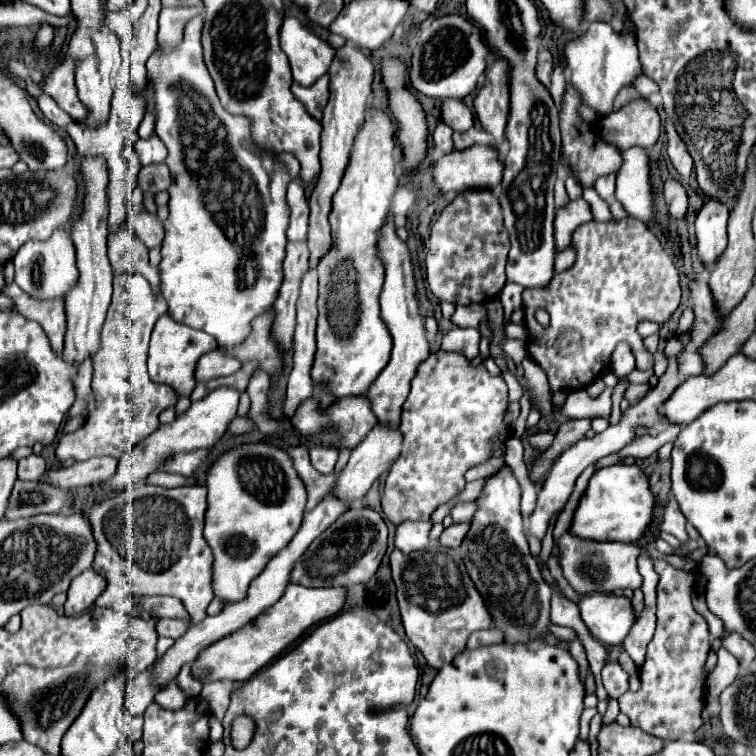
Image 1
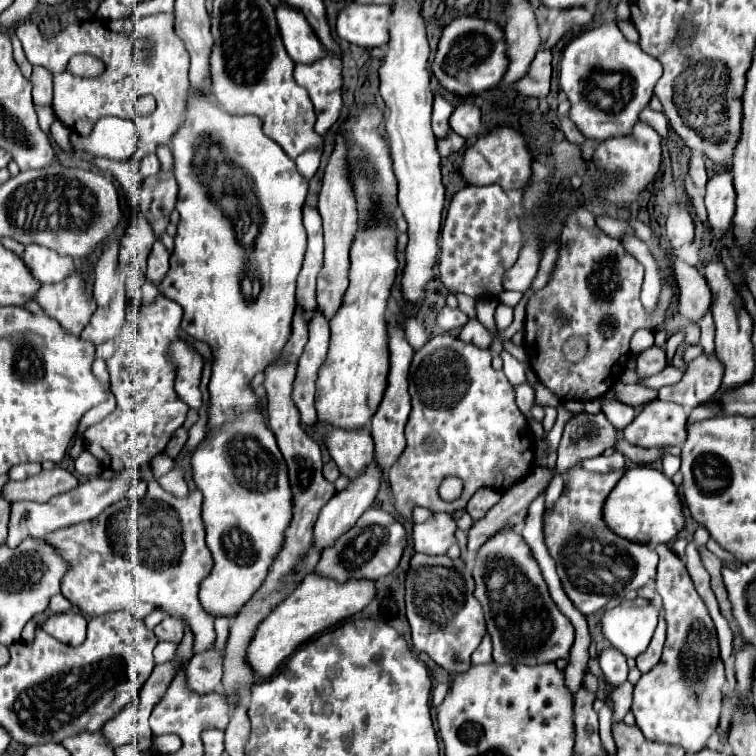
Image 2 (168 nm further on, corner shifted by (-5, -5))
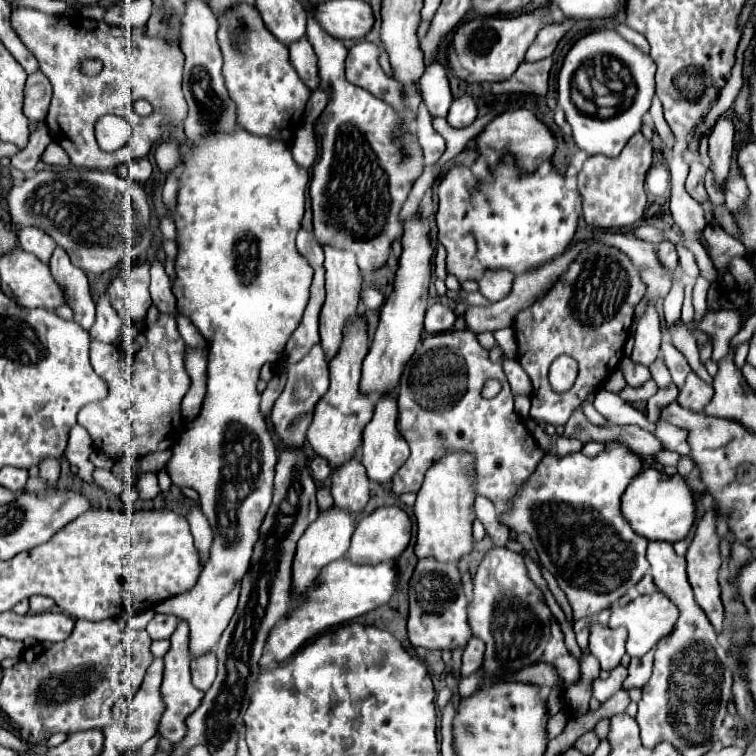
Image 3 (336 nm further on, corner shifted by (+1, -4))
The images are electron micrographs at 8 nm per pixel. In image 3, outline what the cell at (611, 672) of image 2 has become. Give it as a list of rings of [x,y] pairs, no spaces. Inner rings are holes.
[[[592,624],[590,652],[592,652],[592,656],[598,658],[602,670],[610,672],[612,668],[616,668],[620,664],[620,660],[624,656],[624,640],[626,640],[626,632],[622,628],[610,630],[610,628]]]

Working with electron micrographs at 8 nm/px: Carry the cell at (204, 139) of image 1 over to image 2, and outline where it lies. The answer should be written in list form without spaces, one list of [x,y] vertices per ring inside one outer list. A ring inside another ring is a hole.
[[[190,95],[188,97],[188,119],[184,121],[184,125],[180,127],[180,131],[172,139],[170,149],[174,155],[174,175],[178,175],[176,179],[178,179],[178,187],[180,187],[178,201],[176,201],[176,209],[180,213],[180,223],[178,223],[178,235],[174,239],[176,247],[174,247],[172,257],[170,257],[170,271],[164,277],[164,281],[160,283],[160,293],[164,297],[176,301],[184,309],[184,319],[180,325],[182,331],[208,343],[212,349],[212,377],[208,383],[210,401],[208,401],[208,409],[206,409],[206,413],[208,413],[206,437],[190,457],[192,479],[196,483],[196,489],[202,491],[202,495],[204,495],[206,543],[208,543],[208,549],[214,557],[214,567],[212,567],[210,575],[200,583],[198,599],[202,603],[202,609],[208,615],[212,615],[214,619],[218,619],[218,617],[232,619],[242,609],[244,601],[248,601],[248,597],[252,597],[252,593],[256,593],[256,589],[264,583],[264,577],[268,575],[268,565],[272,565],[272,557],[276,557],[276,549],[280,549],[280,537],[284,537],[284,529],[288,527],[288,521],[292,519],[292,491],[288,485],[286,461],[278,449],[278,443],[276,443],[272,429],[266,425],[266,417],[264,417],[262,407],[260,407],[260,397],[254,393],[250,383],[252,383],[256,373],[260,373],[262,369],[272,365],[276,361],[276,357],[280,357],[282,347],[286,345],[286,341],[292,335],[292,317],[296,311],[296,279],[298,279],[298,273],[302,269],[302,261],[304,261],[304,253],[306,253],[306,233],[304,233],[304,225],[302,225],[302,207],[304,207],[304,201],[308,195],[308,179],[304,179],[296,171],[296,163],[280,149],[280,145],[276,145],[270,137],[266,137],[262,133],[262,123],[258,117],[254,117],[254,115],[232,117],[220,105],[216,105],[208,95],[200,95],[200,97]]]

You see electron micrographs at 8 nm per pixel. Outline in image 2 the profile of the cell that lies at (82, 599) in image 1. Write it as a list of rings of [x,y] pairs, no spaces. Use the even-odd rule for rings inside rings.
[[[76,609],[72,613],[50,615],[40,627],[54,639],[72,647],[80,645],[86,639],[86,619]]]

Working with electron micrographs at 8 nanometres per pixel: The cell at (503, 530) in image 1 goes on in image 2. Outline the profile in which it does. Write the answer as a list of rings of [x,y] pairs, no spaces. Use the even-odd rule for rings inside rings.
[[[504,529],[496,533],[478,553],[474,563],[474,597],[480,601],[486,617],[486,629],[492,637],[494,645],[494,661],[498,665],[542,665],[542,663],[554,663],[556,659],[564,659],[570,653],[570,647],[574,643],[574,627],[572,623],[560,613],[556,603],[552,601],[548,587],[542,579],[540,567],[536,559],[532,557],[530,547],[524,543],[520,533],[516,529]]]

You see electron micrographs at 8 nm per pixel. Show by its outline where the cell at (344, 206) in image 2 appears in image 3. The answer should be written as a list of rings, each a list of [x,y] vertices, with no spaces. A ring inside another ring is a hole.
[[[324,248],[324,270],[326,270],[326,302],[320,312],[320,344],[326,352],[326,358],[332,360],[338,352],[340,340],[342,340],[342,328],[344,322],[356,314],[360,292],[362,292],[362,272],[358,272],[358,266],[354,264],[352,252],[342,252],[338,248]]]

